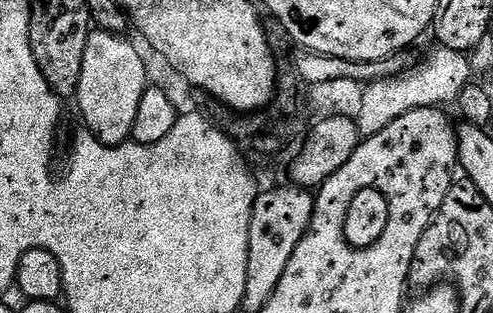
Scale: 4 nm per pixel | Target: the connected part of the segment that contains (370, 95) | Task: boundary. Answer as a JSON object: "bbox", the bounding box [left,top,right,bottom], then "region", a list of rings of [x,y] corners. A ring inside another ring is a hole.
{"bbox":[355,47,471,125],"region":[[[435,47],[415,69],[405,70],[391,78],[368,82],[363,88],[362,108],[355,118],[364,125],[370,119],[373,125],[384,125],[391,119],[403,117],[411,109],[447,107],[456,104],[466,86],[471,83],[469,77],[469,58],[464,51]],[[413,69],[413,70],[412,70]]]}

